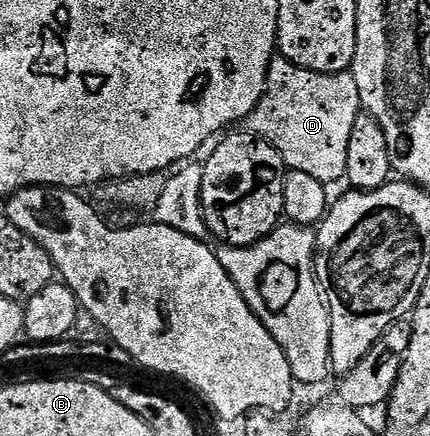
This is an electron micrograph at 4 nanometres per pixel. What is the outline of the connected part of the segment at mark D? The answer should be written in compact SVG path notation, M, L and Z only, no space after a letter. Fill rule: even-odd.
M274 58L272 62L269 63L269 77L265 83L265 93L261 101L255 106L255 110L249 115L247 128L248 131L253 132L256 136L263 137L264 140L283 157L286 169L294 172L302 172L303 174L311 174L311 178L315 178L320 184L332 186L336 180L344 181L346 179L347 146L351 146L351 130L355 130L355 122L358 116L362 115L362 112L361 99L359 98L359 86L355 86L355 78L353 77L352 71L336 72L336 74L332 76L331 74L312 72L306 68L300 68L284 58Z

